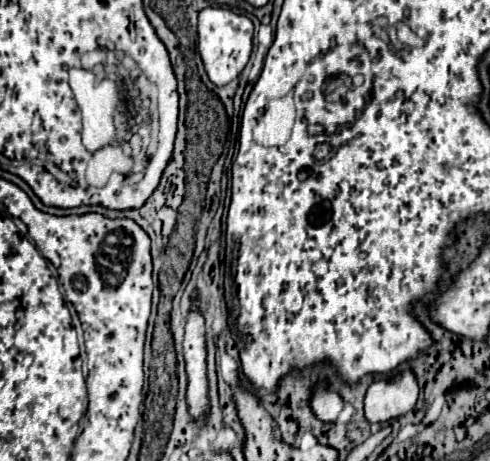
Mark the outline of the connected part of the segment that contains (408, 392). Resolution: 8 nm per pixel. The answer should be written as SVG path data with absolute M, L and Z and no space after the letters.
M412 368L400 370L390 378L370 384L364 398L364 414L368 422L388 422L410 412L418 400L420 388Z

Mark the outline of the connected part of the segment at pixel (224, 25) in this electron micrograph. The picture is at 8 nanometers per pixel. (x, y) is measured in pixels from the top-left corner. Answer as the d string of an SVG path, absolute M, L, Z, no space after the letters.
M204 8L198 16L198 50L212 84L224 86L232 82L248 64L252 54L254 24L250 18L234 14L228 8Z

